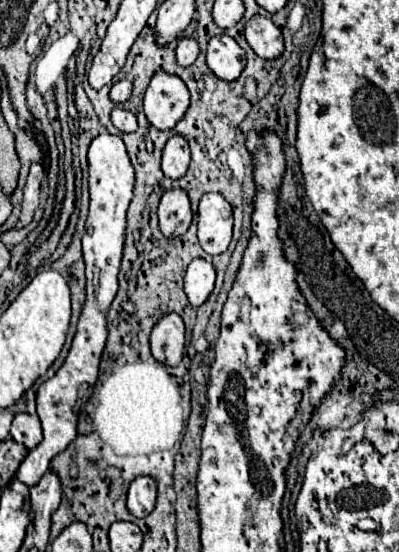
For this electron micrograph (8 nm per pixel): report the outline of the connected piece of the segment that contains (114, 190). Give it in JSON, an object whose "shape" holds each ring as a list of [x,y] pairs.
{"shape":[[[100,133],[98,137],[92,139],[88,147],[88,185],[90,185],[90,211],[86,219],[86,233],[82,235],[82,251],[86,265],[86,303],[82,307],[78,329],[64,365],[56,371],[52,379],[42,383],[36,393],[36,409],[42,423],[44,439],[36,449],[28,453],[28,457],[20,463],[16,471],[16,479],[20,475],[20,481],[26,483],[28,487],[40,481],[40,477],[50,469],[52,457],[62,453],[68,447],[68,443],[76,437],[78,413],[86,403],[84,397],[78,395],[92,393],[92,387],[96,385],[98,379],[98,363],[108,337],[106,315],[118,291],[126,209],[132,201],[132,189],[134,189],[134,169],[132,163],[128,161],[128,153],[120,137],[110,133]]]}

